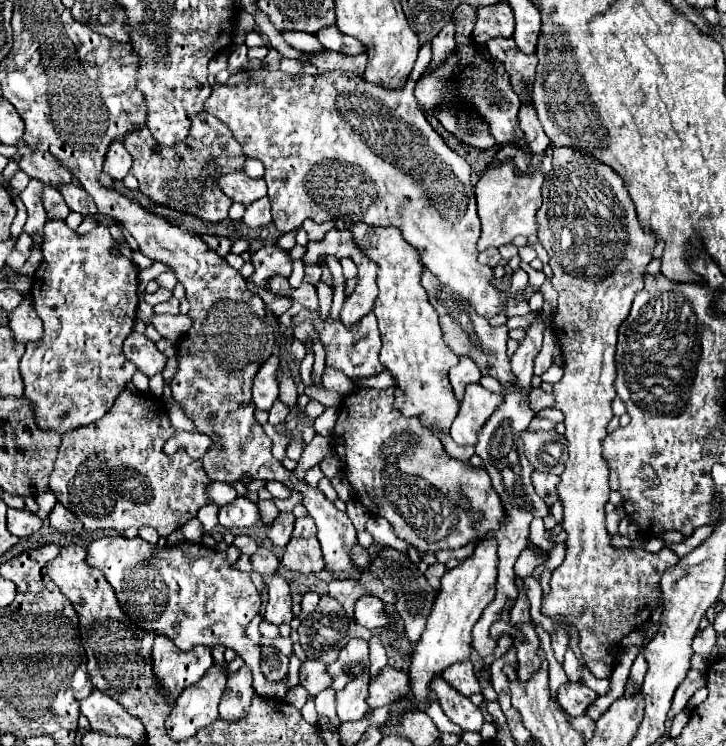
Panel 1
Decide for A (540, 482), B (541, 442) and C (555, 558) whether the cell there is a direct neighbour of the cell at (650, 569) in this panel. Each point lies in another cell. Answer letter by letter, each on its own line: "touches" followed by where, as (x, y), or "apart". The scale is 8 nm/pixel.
A: touches (556, 487)
B: touches (567, 454)
C: touches (563, 558)

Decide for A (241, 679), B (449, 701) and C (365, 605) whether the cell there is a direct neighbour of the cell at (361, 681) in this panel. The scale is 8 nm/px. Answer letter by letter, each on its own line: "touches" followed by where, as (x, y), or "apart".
A: apart
B: apart
C: apart

